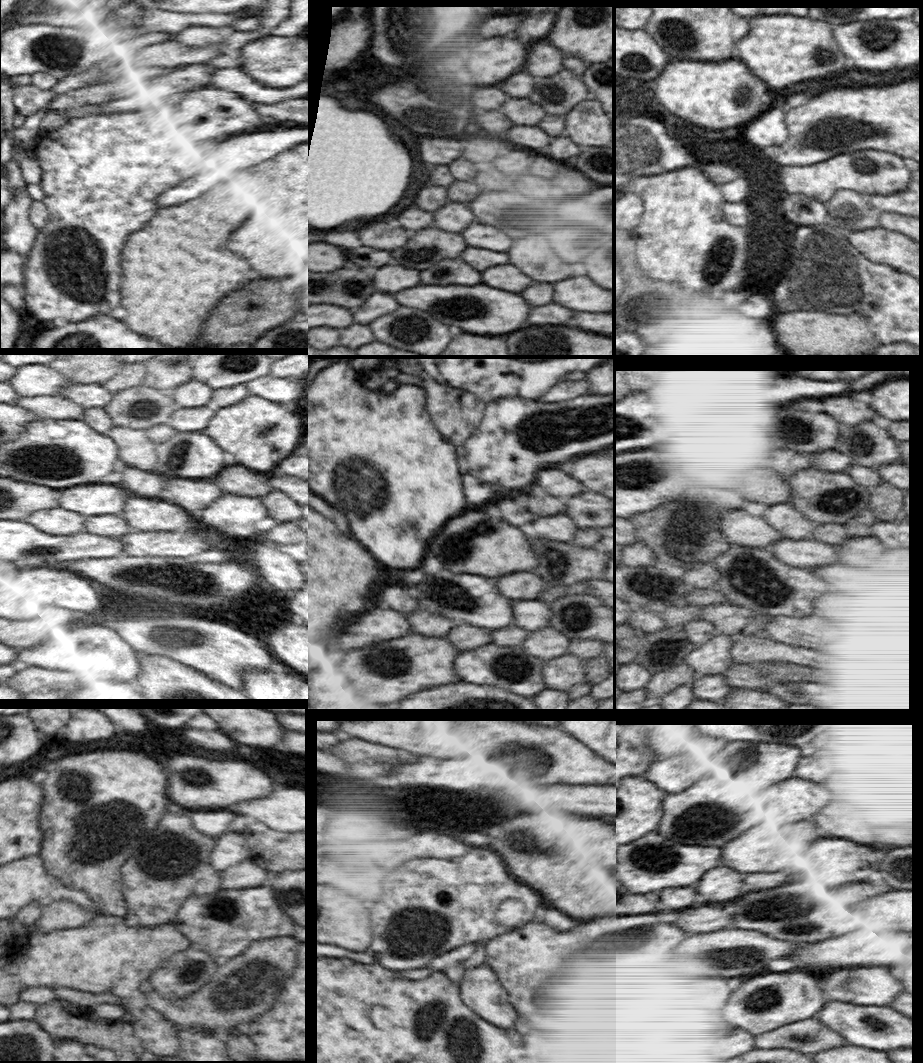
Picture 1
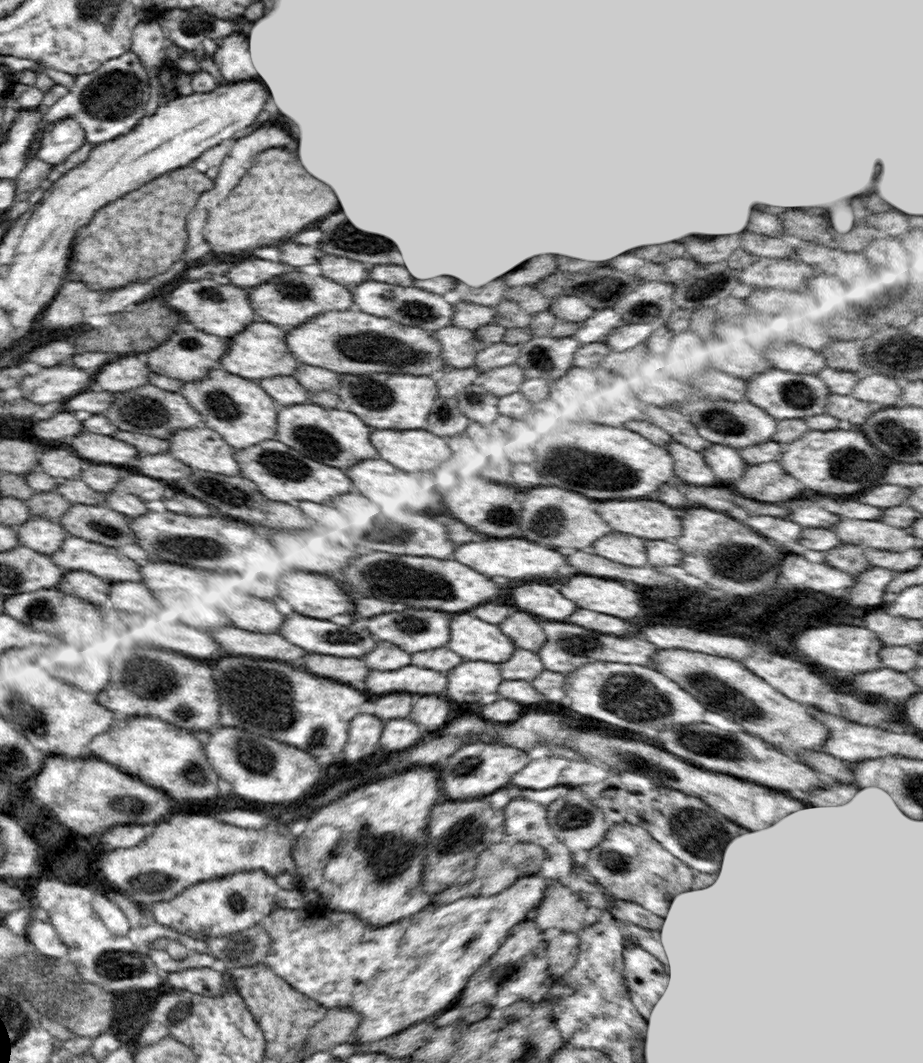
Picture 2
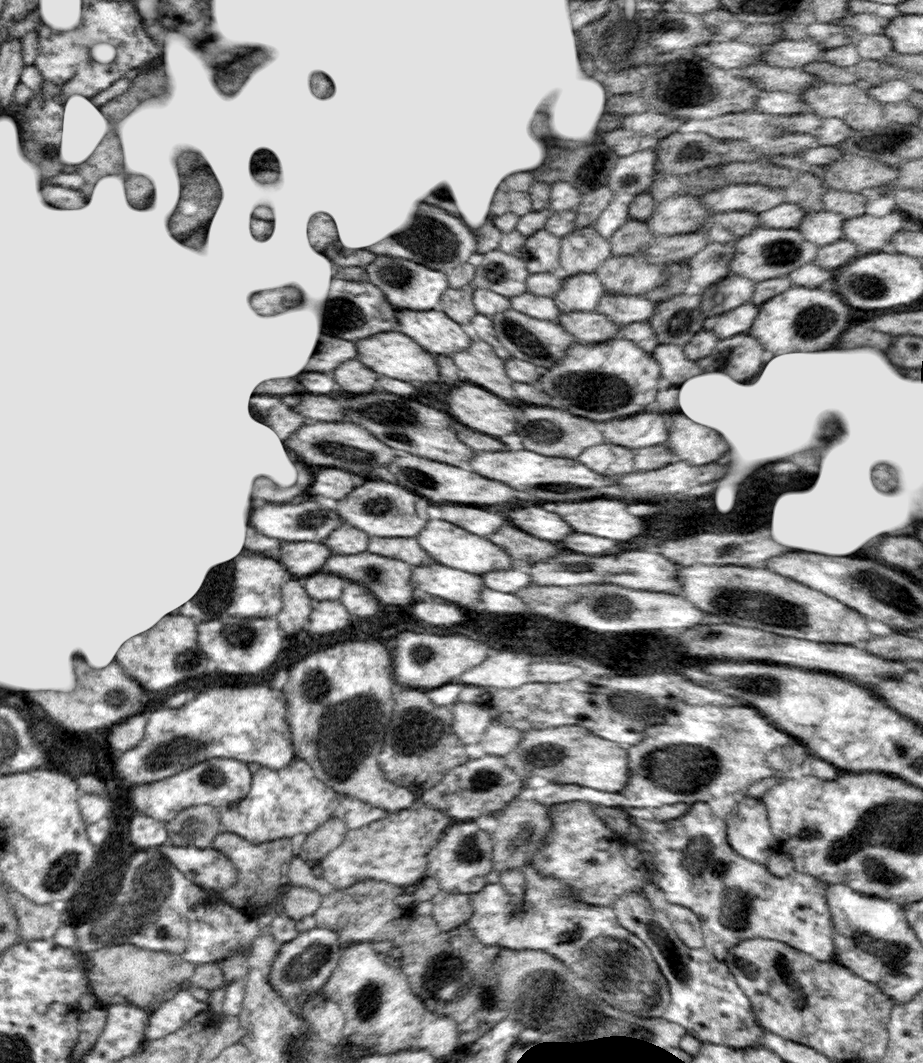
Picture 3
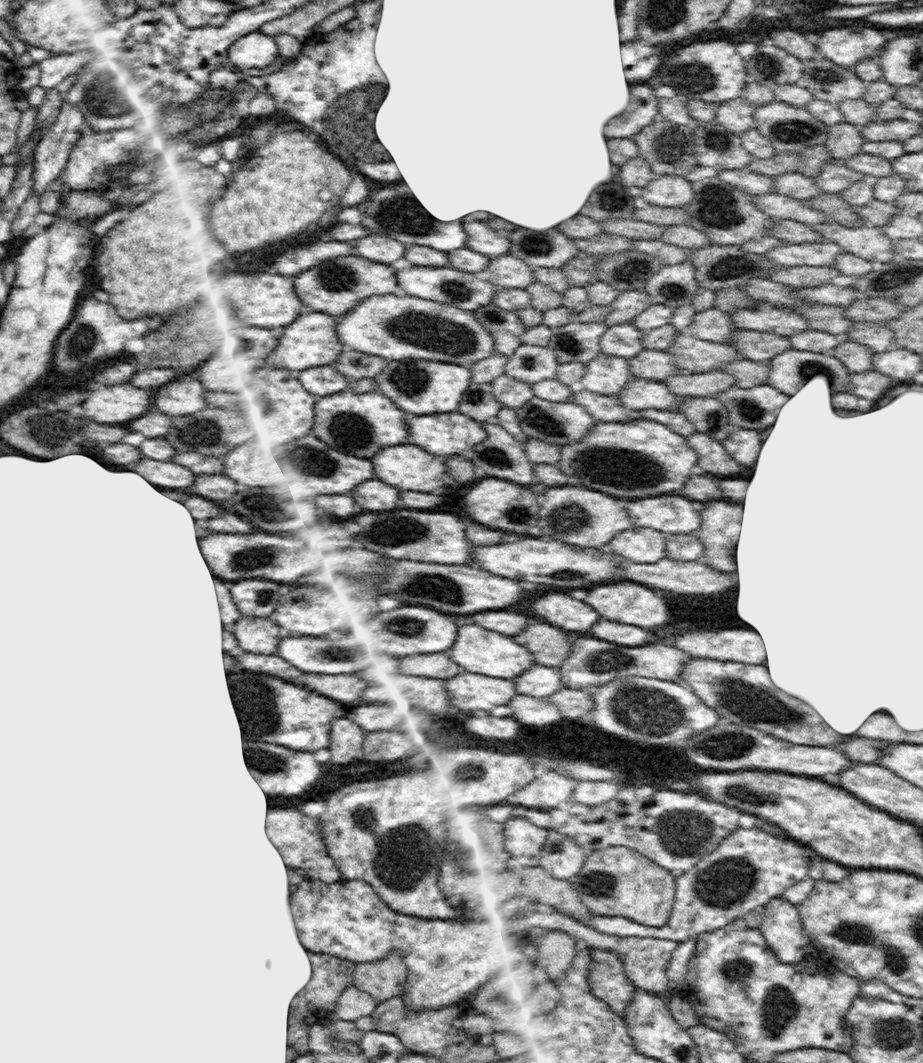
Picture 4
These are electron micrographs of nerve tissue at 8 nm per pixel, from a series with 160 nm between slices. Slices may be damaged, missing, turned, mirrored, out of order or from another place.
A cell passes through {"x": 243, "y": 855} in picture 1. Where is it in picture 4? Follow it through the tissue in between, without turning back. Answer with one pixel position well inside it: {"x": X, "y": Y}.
{"x": 524, "y": 840}

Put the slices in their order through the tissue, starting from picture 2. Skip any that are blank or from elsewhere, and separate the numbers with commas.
2, 4, 3, 1

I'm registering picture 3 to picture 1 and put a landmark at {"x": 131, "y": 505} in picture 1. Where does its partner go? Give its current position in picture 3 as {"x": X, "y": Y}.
{"x": 690, "y": 430}

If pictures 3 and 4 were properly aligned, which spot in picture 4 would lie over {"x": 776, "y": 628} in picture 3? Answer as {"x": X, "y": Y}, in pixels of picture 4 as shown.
{"x": 798, "y": 738}

